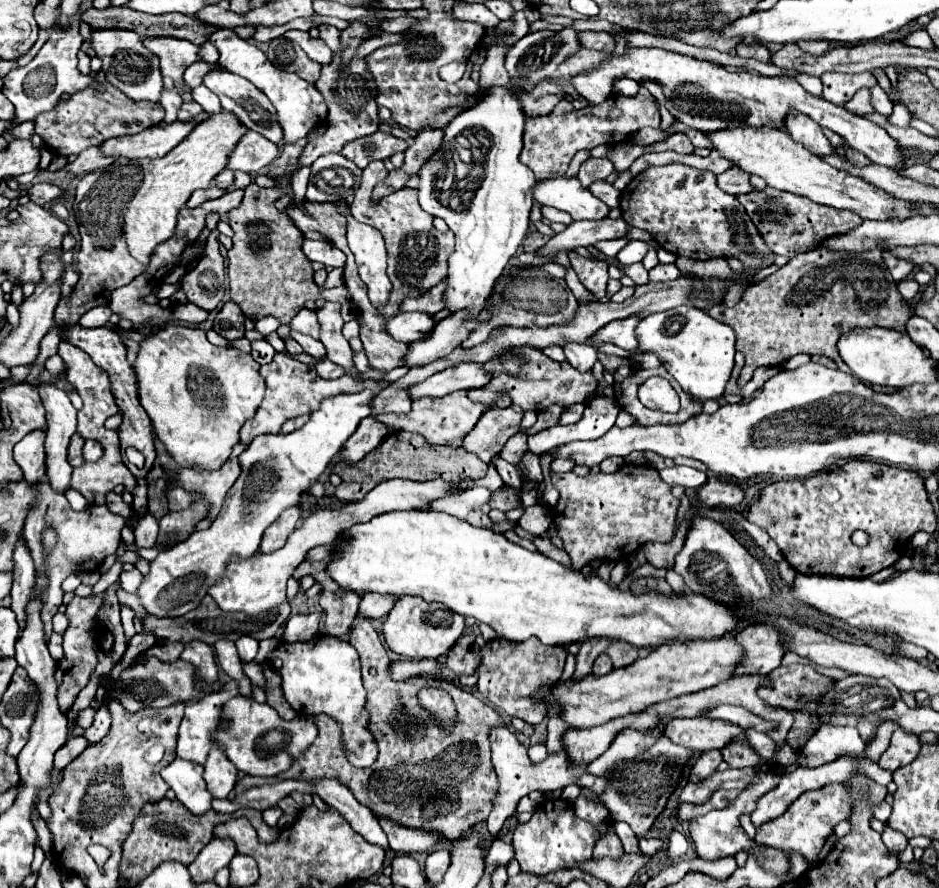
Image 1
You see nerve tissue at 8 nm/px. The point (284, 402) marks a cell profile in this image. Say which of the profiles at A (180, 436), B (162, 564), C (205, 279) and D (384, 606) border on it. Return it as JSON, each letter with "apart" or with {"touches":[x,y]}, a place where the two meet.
{"A":{"touches":[259,404]},"B":{"touches":[339,394]},"C":"apart","D":"apart"}

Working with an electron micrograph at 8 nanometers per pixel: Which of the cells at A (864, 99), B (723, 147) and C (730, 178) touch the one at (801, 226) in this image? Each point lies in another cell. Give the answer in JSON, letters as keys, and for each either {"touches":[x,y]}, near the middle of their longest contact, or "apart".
{"A":"apart","B":{"touches":[815,203]},"C":{"touches":[745,193]}}

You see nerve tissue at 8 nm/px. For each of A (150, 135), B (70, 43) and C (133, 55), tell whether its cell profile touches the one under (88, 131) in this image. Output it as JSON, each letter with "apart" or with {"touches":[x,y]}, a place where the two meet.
{"A":{"touches":[125,134]},"B":{"touches":[46,110]},"C":{"touches":[125,92]}}

